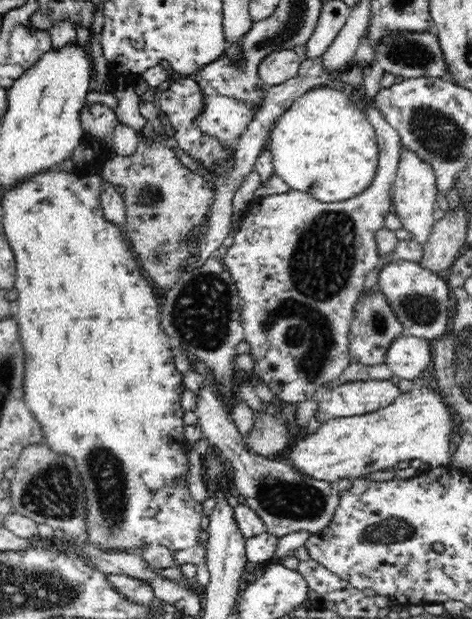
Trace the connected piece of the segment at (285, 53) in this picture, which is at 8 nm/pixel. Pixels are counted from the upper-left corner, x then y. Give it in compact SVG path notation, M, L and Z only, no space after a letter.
M286 49L267 55L258 66L258 75L264 84L277 86L292 79L303 62L303 56L294 49Z

